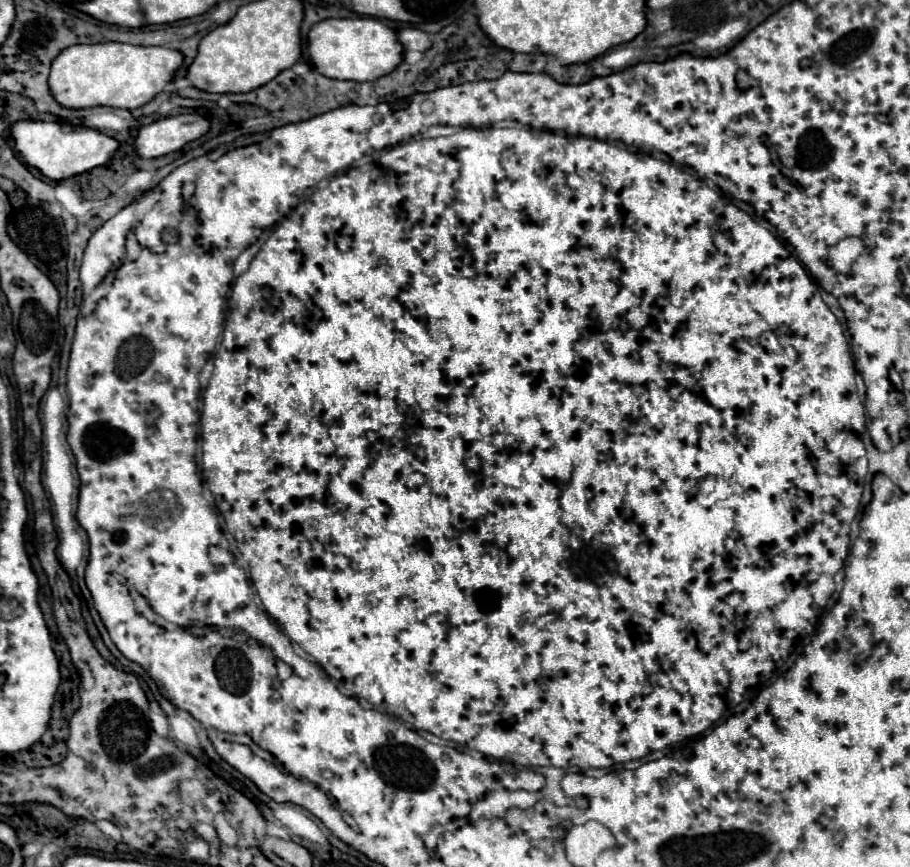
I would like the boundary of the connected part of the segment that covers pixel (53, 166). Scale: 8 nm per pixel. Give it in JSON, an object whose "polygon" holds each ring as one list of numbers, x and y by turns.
{"polygon":[[17,121,13,125,13,137,15,137,15,147,23,155,23,159,39,169,45,177,49,179,69,179,73,175,91,171,99,165,105,165,117,151,119,151,119,141,113,137,89,129,89,127,77,127,73,131,65,131,61,123,45,123,45,121]]}

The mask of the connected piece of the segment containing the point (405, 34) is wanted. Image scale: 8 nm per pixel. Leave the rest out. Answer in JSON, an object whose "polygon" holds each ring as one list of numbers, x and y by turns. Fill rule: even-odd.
{"polygon":[[401,29,399,31,399,41,407,51,427,51,431,47,431,37,429,33,421,29]]}

